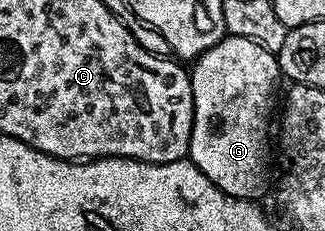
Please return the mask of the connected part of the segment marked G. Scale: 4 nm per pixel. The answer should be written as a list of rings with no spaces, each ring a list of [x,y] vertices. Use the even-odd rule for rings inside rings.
[[[225,36],[218,44],[214,44],[214,48],[210,48],[196,57],[190,66],[190,77],[192,79],[192,135],[188,145],[188,158],[222,192],[235,198],[259,199],[259,194],[263,192],[264,185],[268,182],[268,121],[271,118],[273,121],[274,118],[272,93],[276,90],[276,78],[281,77],[277,55],[262,48],[262,44],[258,44],[254,40],[246,40],[242,36]]]

